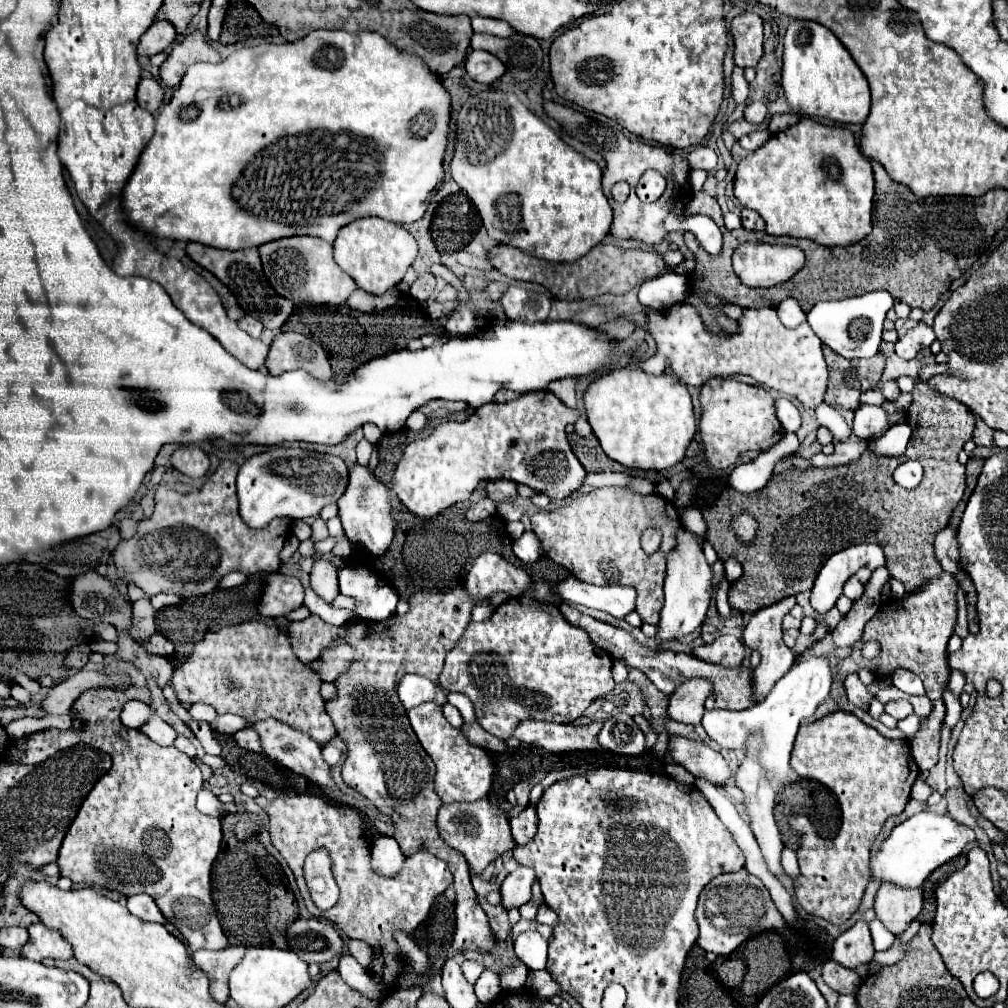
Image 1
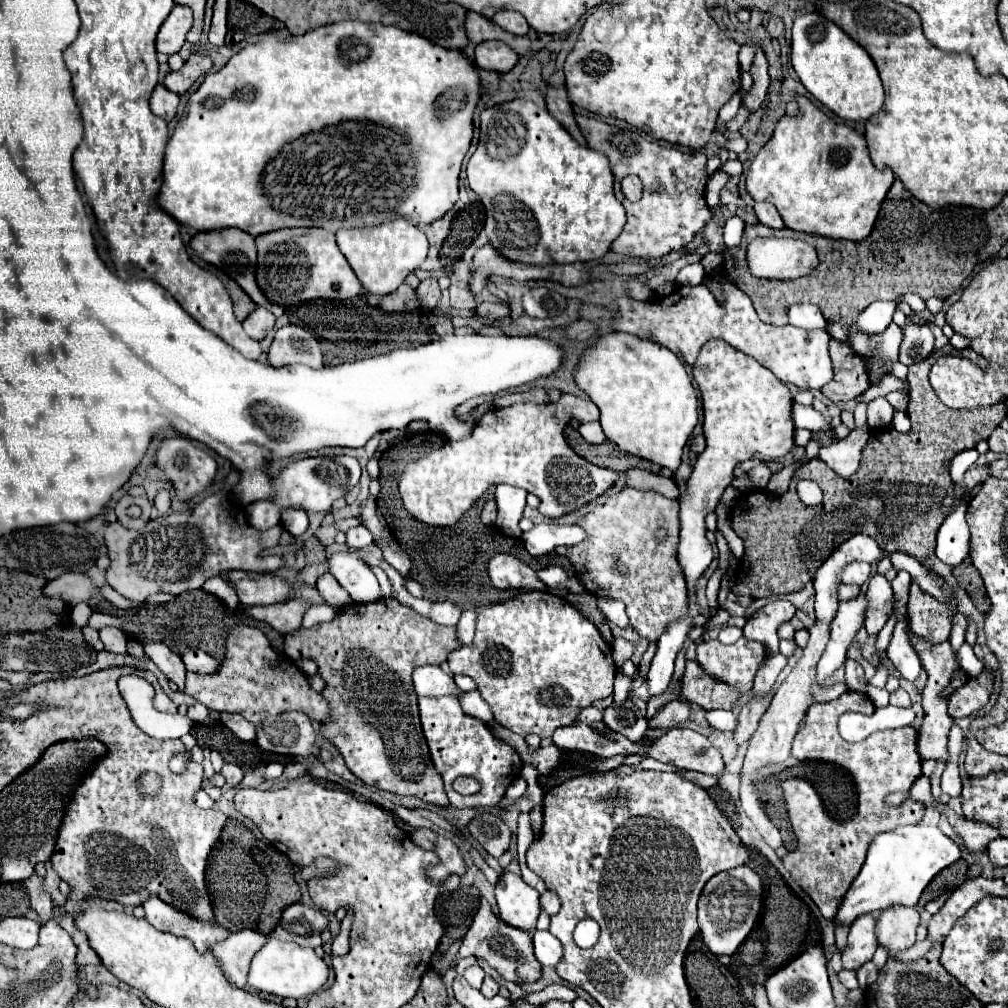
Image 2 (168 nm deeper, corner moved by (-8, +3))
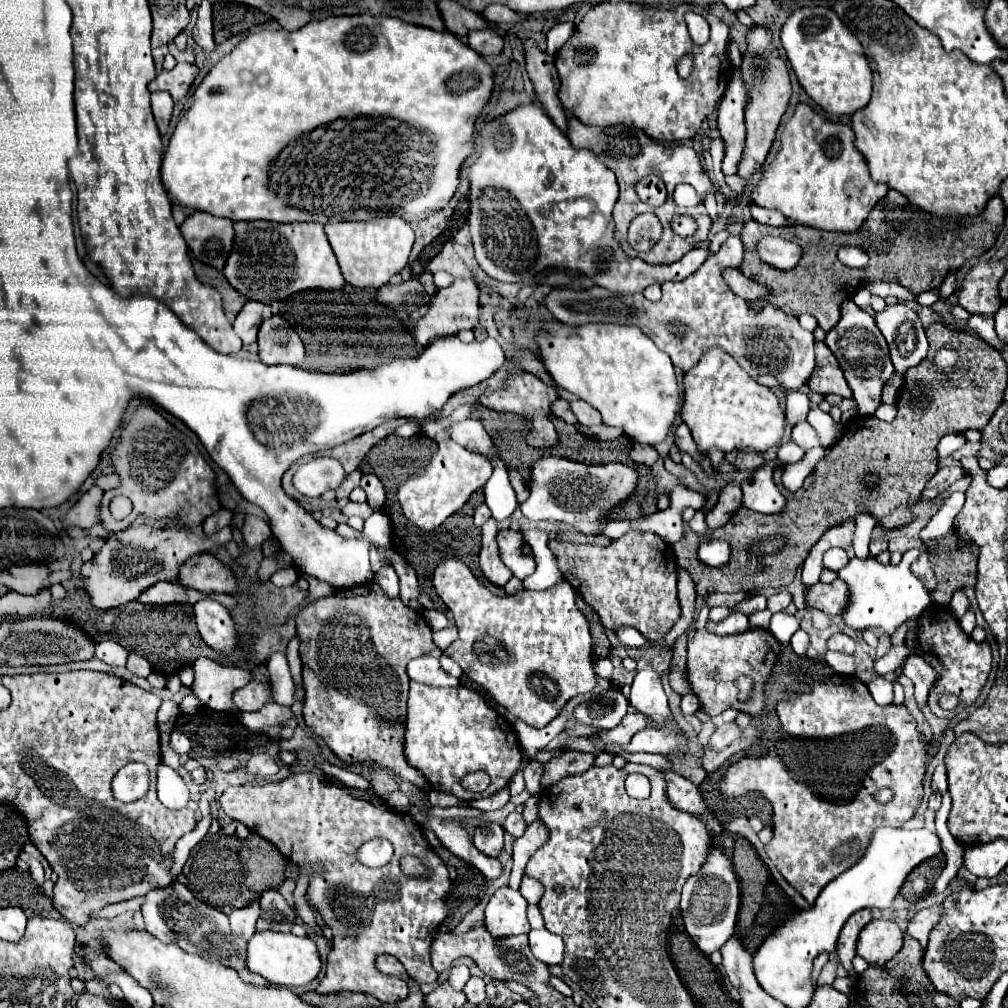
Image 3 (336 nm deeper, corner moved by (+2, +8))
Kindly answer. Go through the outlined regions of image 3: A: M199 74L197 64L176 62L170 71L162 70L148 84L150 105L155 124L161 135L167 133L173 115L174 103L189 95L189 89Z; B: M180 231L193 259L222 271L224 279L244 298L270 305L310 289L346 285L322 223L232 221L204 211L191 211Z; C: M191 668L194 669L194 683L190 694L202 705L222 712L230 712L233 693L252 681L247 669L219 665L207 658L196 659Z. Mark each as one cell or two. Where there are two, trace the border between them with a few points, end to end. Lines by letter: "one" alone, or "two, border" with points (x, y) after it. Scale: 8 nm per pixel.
A: two, border (150, 93), (163, 90), (174, 102)
B: two, border (232, 221), (234, 233), (232, 247), (222, 270)
C: one

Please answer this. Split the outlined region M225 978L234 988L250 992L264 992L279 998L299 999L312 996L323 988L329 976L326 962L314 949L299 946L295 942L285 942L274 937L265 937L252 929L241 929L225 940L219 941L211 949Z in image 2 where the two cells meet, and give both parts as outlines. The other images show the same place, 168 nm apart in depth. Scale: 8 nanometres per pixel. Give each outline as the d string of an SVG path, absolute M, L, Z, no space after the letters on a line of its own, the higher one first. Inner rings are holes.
M241 929L211 949L225 978L234 988L246 990L246 979L251 960L265 945L268 937L252 929Z
M268 937L265 945L251 960L246 979L246 990L254 993L264 992L279 998L299 999L312 996L323 988L329 976L329 967L317 956L314 949L299 946L295 942L285 942Z

